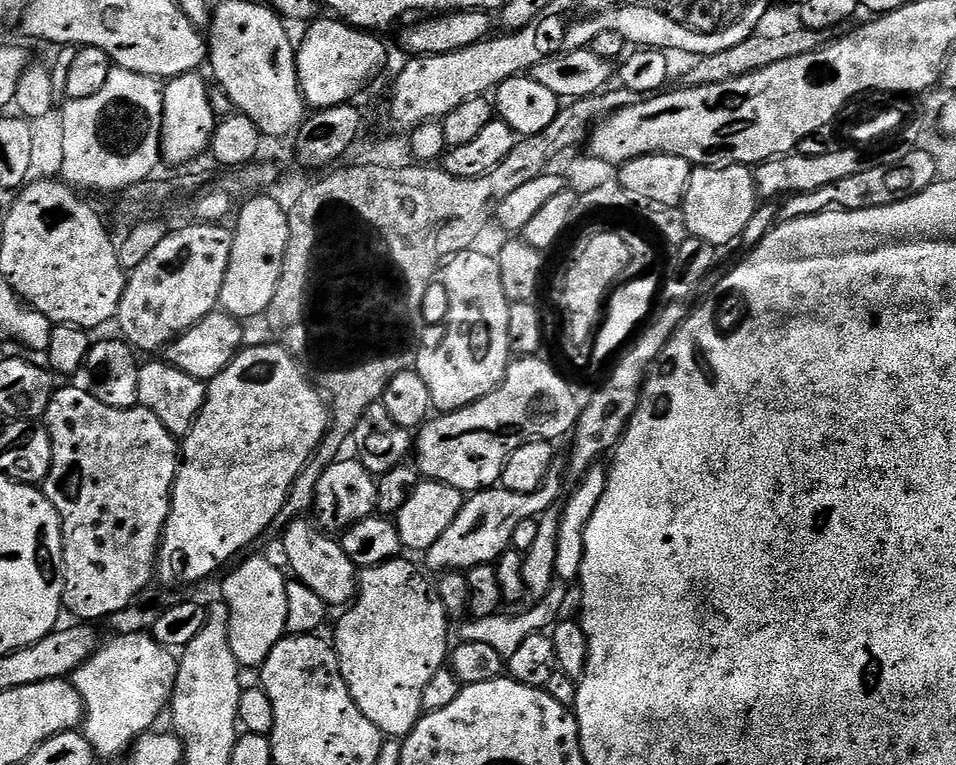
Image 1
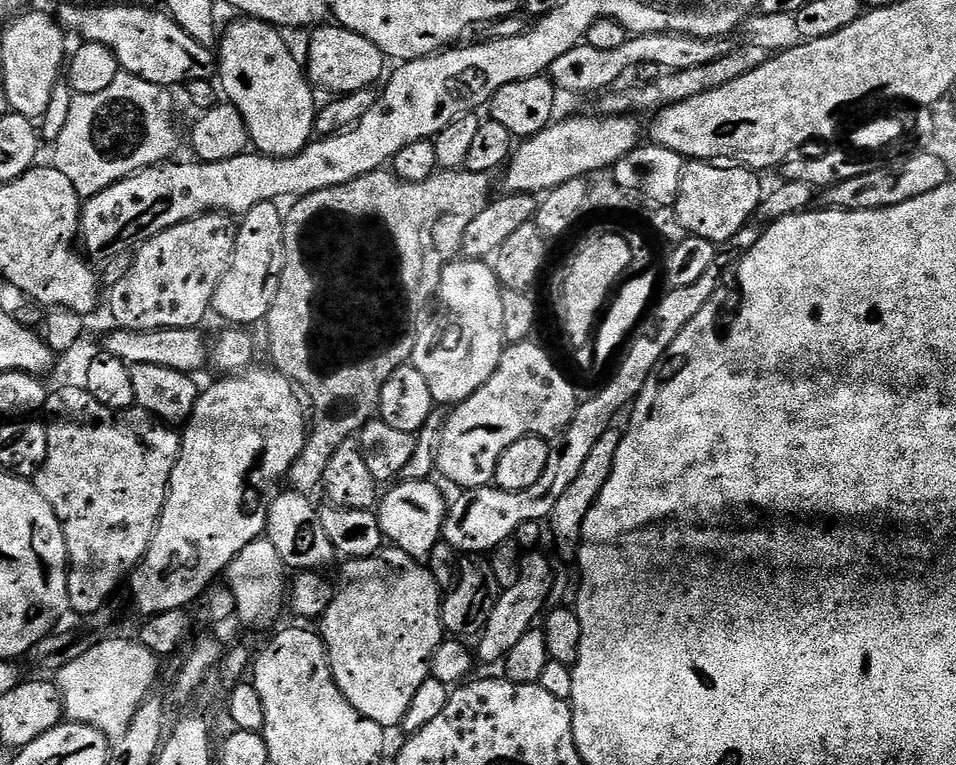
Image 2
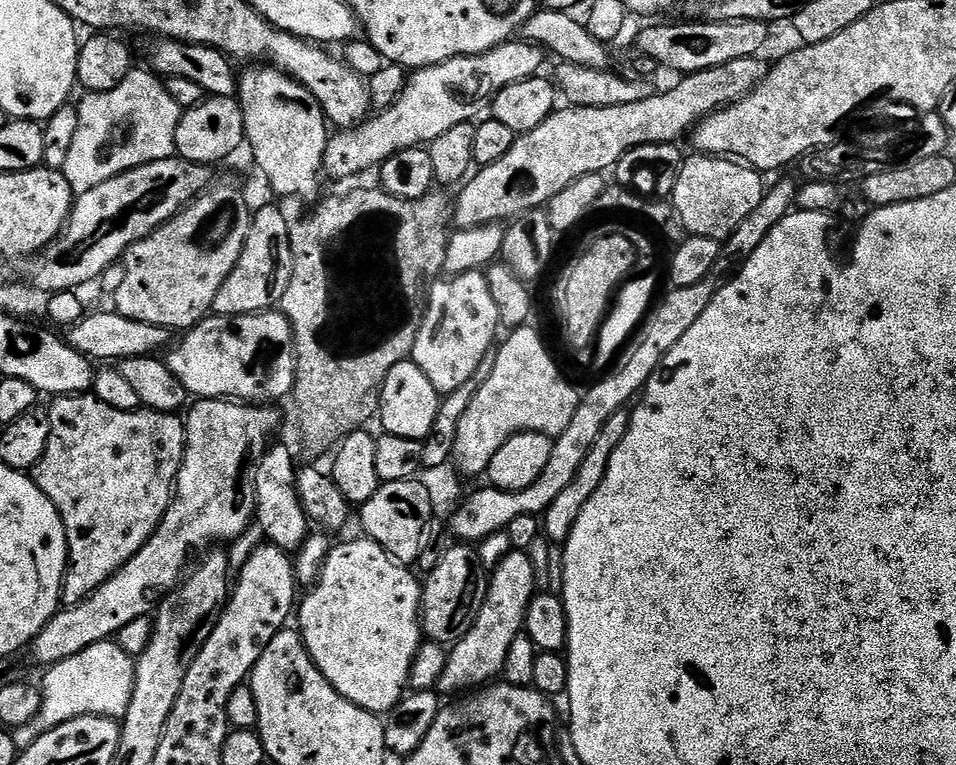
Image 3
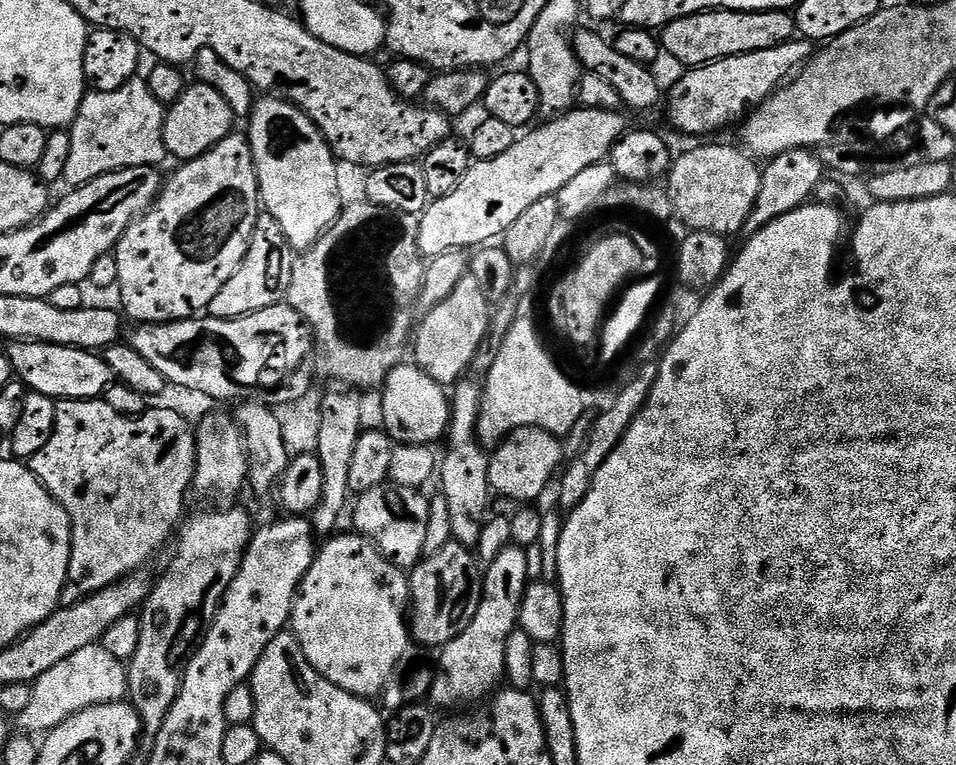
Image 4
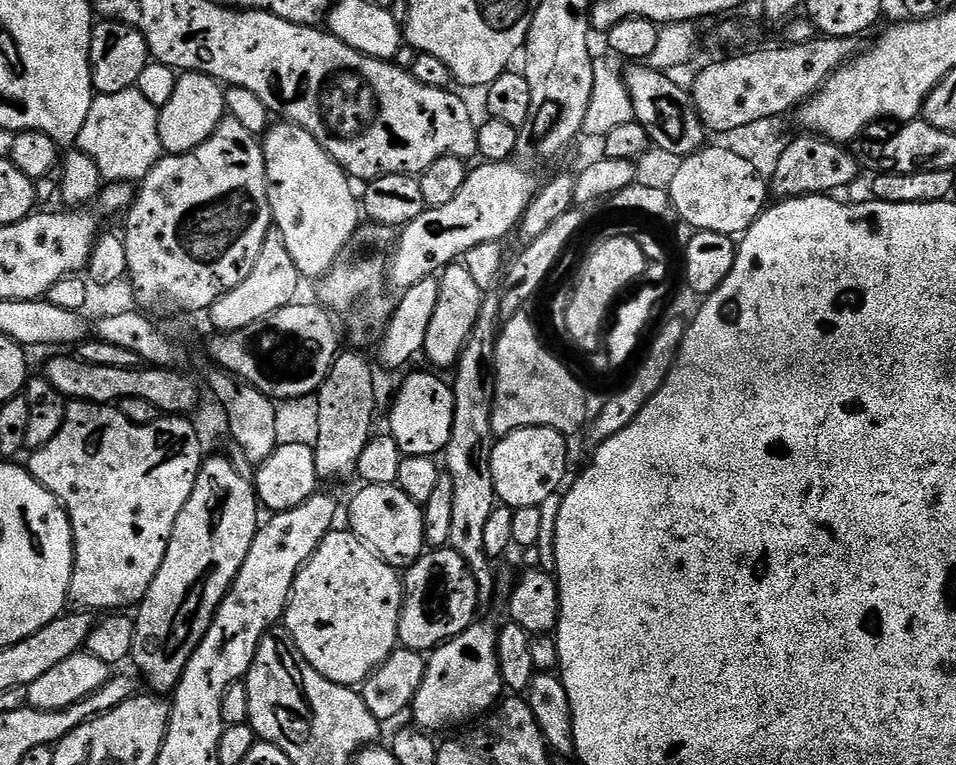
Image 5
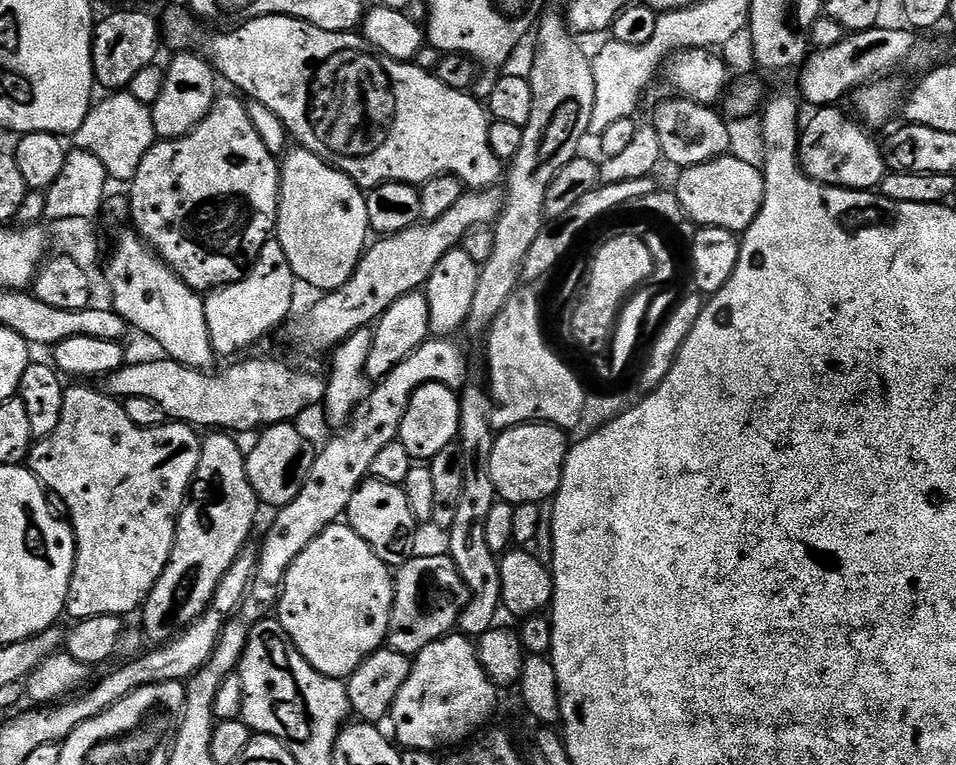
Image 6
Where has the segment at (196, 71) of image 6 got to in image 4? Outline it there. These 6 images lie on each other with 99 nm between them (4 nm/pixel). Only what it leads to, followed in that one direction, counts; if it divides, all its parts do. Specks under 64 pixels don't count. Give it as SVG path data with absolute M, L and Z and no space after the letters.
M196 82L193 85L193 88L192 85L185 87L182 98L178 98L178 102L174 102L164 114L164 151L169 157L177 156L177 161L180 162L187 162L206 154L234 132L234 117L226 98L208 84Z

